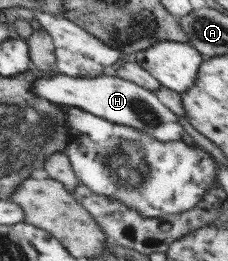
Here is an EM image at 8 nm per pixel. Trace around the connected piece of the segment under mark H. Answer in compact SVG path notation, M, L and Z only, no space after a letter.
M112 71L98 75L92 80L70 77L60 72L46 74L34 82L32 91L38 93L40 98L50 99L59 105L74 106L89 111L90 114L97 115L107 122L140 130L158 142L181 140L184 134L182 126L177 122L177 116L168 110L153 92L143 89L128 79L118 78Z

